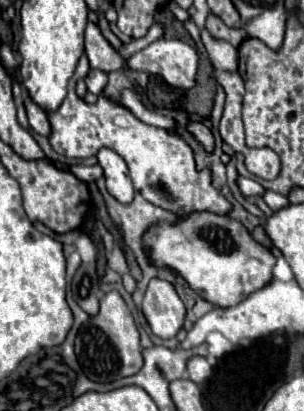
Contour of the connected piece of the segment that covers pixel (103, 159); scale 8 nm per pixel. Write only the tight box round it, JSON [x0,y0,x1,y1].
[96,148,134,204]

